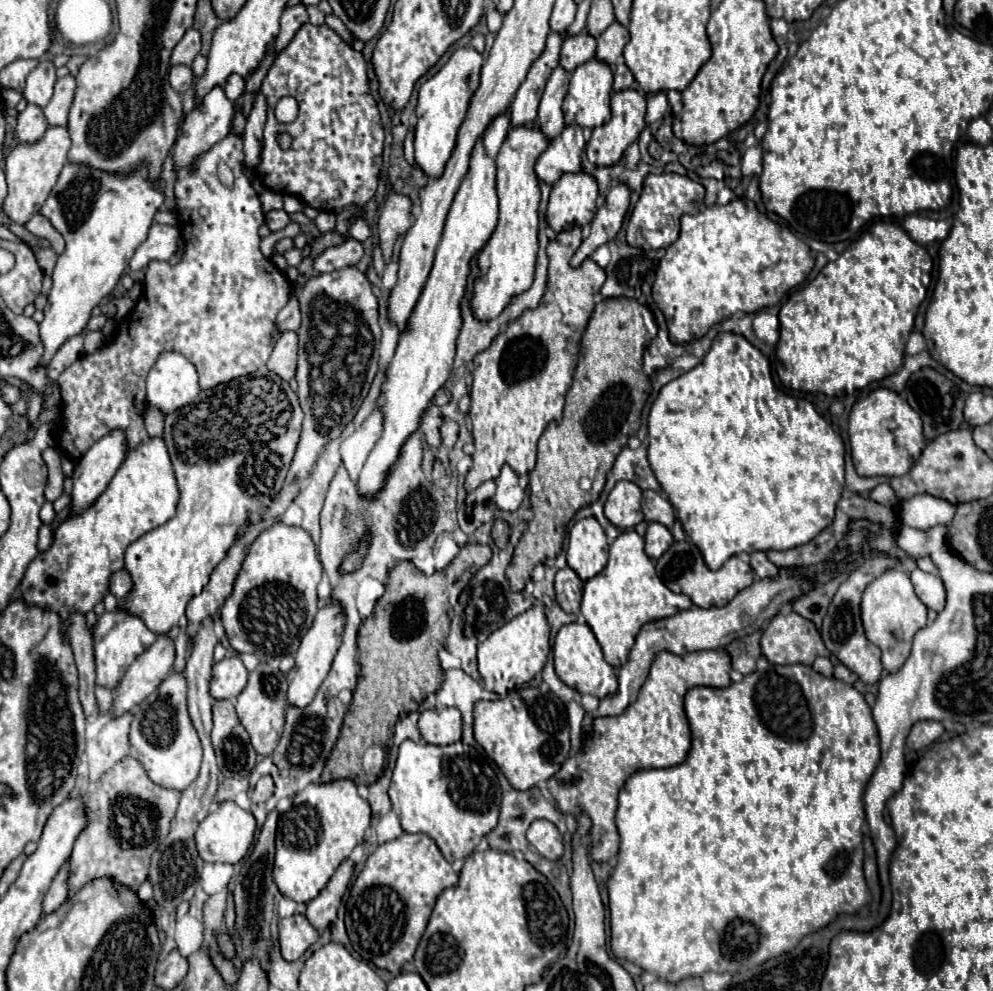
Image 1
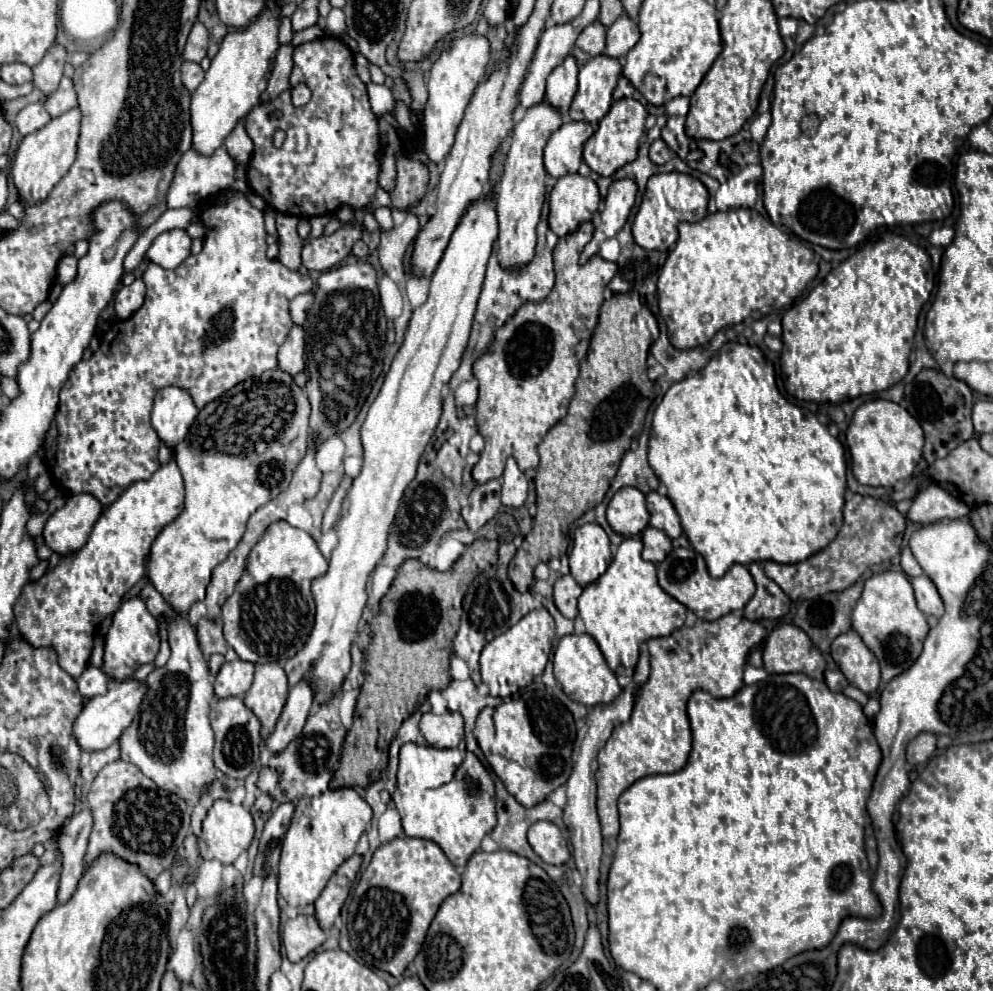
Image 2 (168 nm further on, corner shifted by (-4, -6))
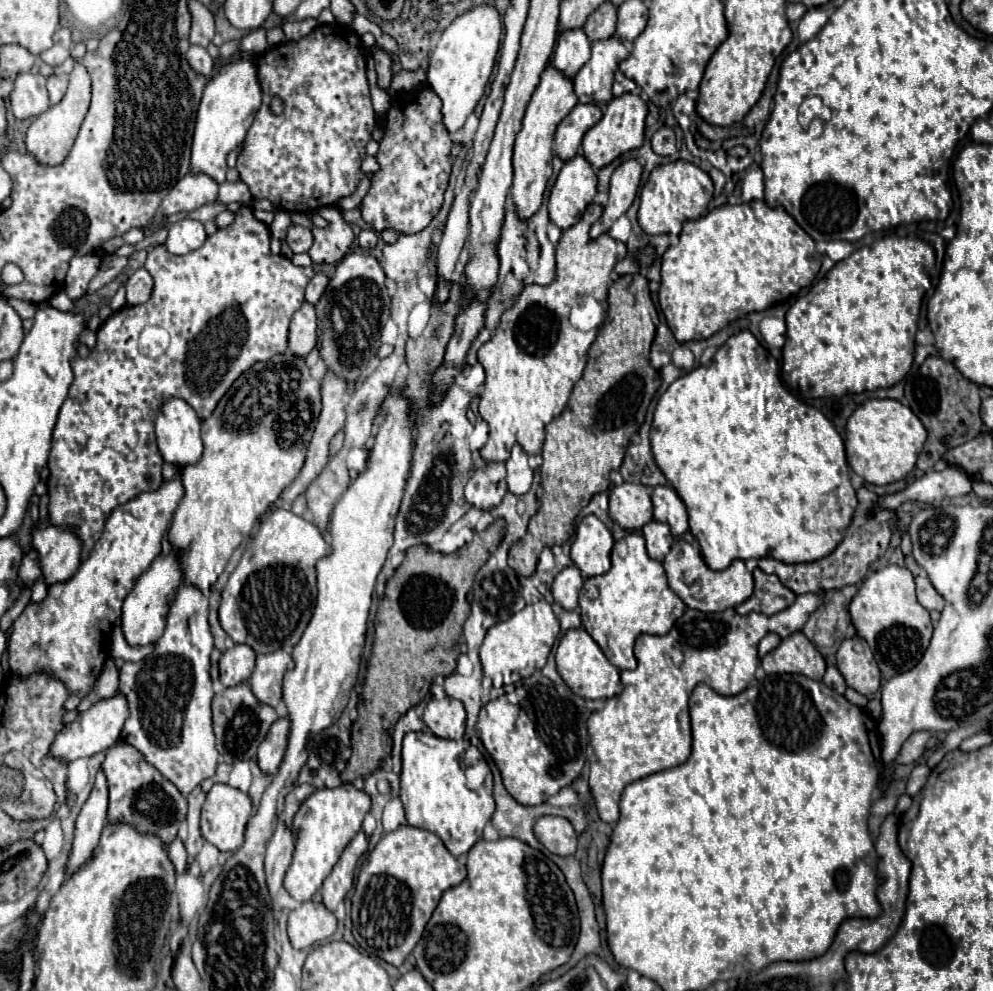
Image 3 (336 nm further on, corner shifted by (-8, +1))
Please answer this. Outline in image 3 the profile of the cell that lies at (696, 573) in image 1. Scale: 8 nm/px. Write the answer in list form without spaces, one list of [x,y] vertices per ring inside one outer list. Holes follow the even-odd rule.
[[[677,539],[671,545],[671,551],[663,559],[663,567],[669,579],[669,587],[677,593],[677,597],[687,607],[703,613],[715,613],[715,611],[725,611],[729,607],[737,607],[739,603],[747,601],[753,591],[753,575],[747,571],[743,561],[737,559],[723,571],[711,571],[705,565],[699,549],[687,543],[685,539]]]

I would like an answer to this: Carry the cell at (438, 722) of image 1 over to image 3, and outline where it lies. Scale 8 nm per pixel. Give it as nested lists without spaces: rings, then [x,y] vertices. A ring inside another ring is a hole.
[[[451,697],[431,699],[425,707],[423,721],[443,739],[461,739],[465,733],[465,707]]]

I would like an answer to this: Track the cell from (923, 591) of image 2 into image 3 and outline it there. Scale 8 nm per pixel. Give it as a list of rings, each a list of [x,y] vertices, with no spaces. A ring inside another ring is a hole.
[[[921,571],[921,573],[915,577],[915,581],[917,581],[917,601],[919,601],[927,611],[933,611],[933,609],[943,611],[945,601],[943,601],[943,597],[935,591],[935,587],[931,585],[931,581],[927,579],[927,573]]]

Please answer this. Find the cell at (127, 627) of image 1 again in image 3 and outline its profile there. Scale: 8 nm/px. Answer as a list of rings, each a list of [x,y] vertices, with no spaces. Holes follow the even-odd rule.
[[[173,549],[169,555],[157,555],[155,561],[143,571],[135,583],[131,593],[123,603],[123,633],[129,645],[151,645],[159,635],[163,635],[163,627],[167,623],[167,611],[175,599],[177,589],[183,585],[183,571],[179,563],[179,553]]]

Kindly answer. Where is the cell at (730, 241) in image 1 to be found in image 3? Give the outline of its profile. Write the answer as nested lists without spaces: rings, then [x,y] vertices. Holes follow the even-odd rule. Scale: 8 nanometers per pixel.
[[[755,201],[755,209],[749,203],[725,203],[709,211],[705,217],[687,221],[679,235],[679,243],[663,253],[659,305],[679,343],[707,339],[737,317],[765,311],[775,303],[795,297],[801,289],[813,283],[819,269],[821,255],[815,249],[815,241],[795,223],[795,219],[791,219],[791,215],[787,215],[783,207],[771,209],[763,201]]]

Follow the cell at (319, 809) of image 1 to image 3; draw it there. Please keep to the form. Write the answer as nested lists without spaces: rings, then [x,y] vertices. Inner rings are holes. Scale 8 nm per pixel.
[[[351,783],[335,789],[317,789],[307,801],[303,801],[301,809],[293,819],[297,845],[295,845],[293,861],[283,881],[287,893],[293,899],[307,901],[313,897],[313,893],[323,885],[325,877],[331,873],[341,851],[359,833],[363,817],[369,813],[369,809],[371,809],[369,795],[365,791],[355,789]]]

